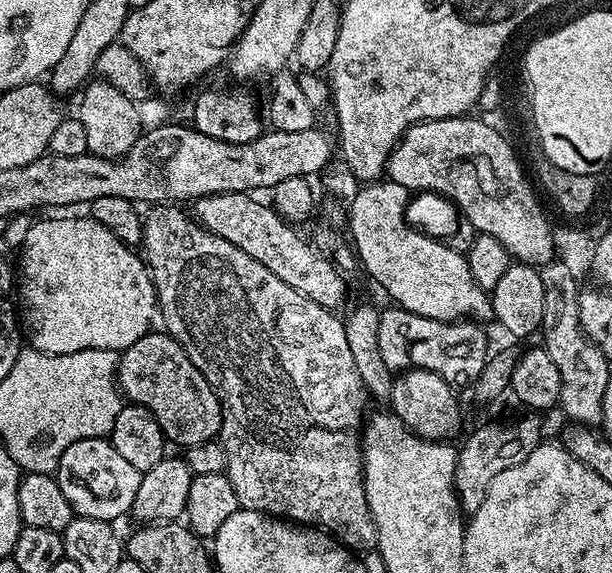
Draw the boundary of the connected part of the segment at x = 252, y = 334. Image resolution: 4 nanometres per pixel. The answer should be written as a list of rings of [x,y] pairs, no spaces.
[[[158,205],[149,216],[145,216],[142,224],[141,250],[144,262],[150,268],[150,277],[154,281],[154,291],[158,294],[157,314],[165,334],[171,335],[188,353],[188,361],[204,373],[208,385],[216,393],[222,406],[222,427],[218,431],[218,439],[226,454],[226,470],[224,474],[232,481],[232,489],[236,489],[239,508],[248,511],[262,511],[266,515],[276,515],[299,525],[309,525],[321,529],[334,536],[344,547],[355,553],[375,550],[378,545],[376,525],[370,520],[370,510],[366,500],[366,490],[362,484],[362,444],[360,428],[364,423],[362,410],[368,404],[366,388],[360,381],[360,373],[356,373],[356,364],[352,362],[352,352],[348,350],[346,325],[341,318],[337,319],[333,310],[316,305],[316,301],[308,301],[292,285],[284,285],[276,273],[264,269],[260,261],[252,261],[244,249],[236,249],[232,241],[224,241],[224,237],[216,237],[208,229],[204,229],[198,220],[186,215],[178,205]]]

